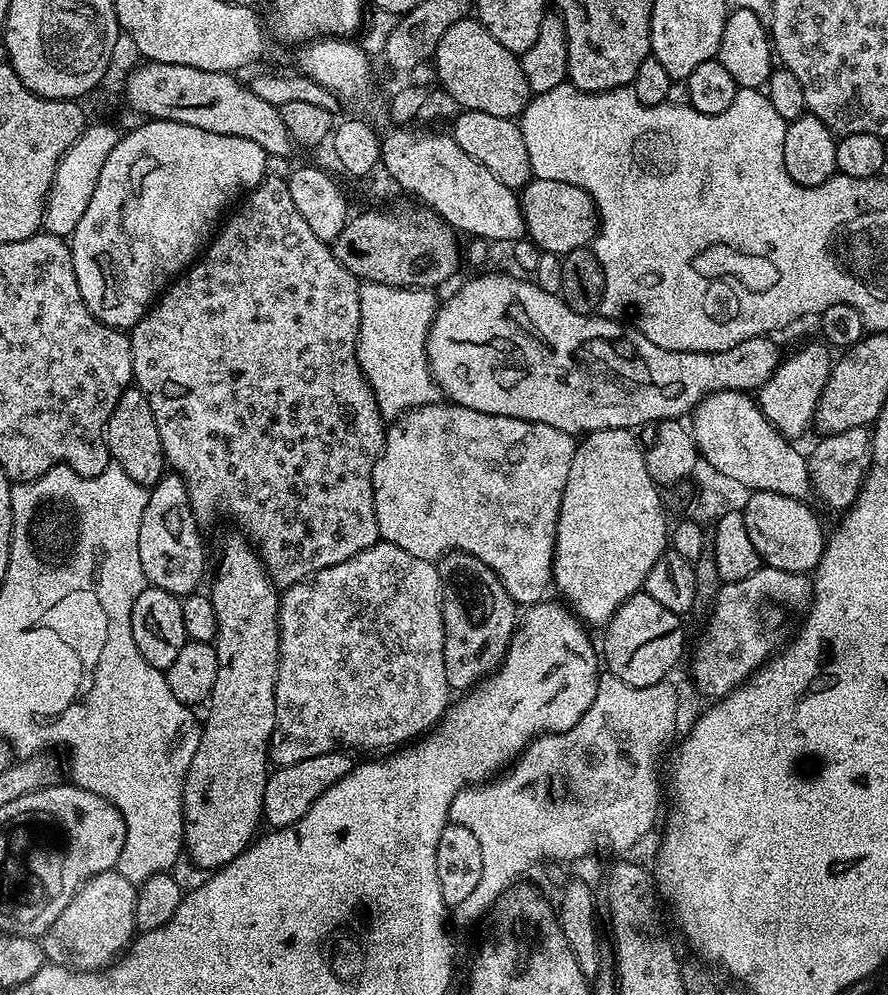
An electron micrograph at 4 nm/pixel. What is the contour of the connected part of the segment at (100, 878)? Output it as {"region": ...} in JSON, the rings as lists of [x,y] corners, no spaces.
{"region":[[[115,870],[92,876],[72,897],[71,902],[58,914],[56,923],[48,929],[43,937],[44,959],[63,968],[75,968],[77,972],[99,970],[112,963],[132,943],[137,931],[134,910],[136,909],[137,885],[131,884],[122,874]]]}

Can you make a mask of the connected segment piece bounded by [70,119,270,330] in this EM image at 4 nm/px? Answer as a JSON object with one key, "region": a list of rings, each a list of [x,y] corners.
{"region":[[[149,119],[147,122],[140,123],[144,124],[138,125],[133,132],[125,131],[121,135],[118,146],[114,146],[114,150],[110,150],[110,154],[106,158],[106,166],[102,166],[102,174],[98,174],[98,186],[94,186],[94,194],[90,197],[90,206],[86,206],[86,214],[82,214],[82,222],[78,222],[78,226],[70,237],[74,274],[78,278],[78,290],[82,294],[82,302],[86,302],[86,306],[90,310],[90,314],[94,314],[94,318],[101,320],[106,326],[121,330],[133,328],[148,313],[149,308],[156,303],[170,281],[179,277],[207,249],[225,215],[224,207],[231,200],[238,199],[240,191],[242,191],[242,196],[242,193],[247,194],[253,188],[258,187],[266,178],[266,173],[269,171],[269,169],[267,170],[268,163],[270,163],[268,153],[262,150],[262,146],[258,146],[258,142],[250,142],[250,138],[238,138],[230,134],[210,134],[210,130],[202,130],[198,126],[186,126],[182,122],[170,122],[169,120]]]}

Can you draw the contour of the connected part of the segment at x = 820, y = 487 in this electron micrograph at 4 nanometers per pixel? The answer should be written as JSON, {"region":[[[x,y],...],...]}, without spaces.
{"region":[[[855,428],[834,432],[820,438],[807,453],[808,473],[812,479],[812,492],[820,495],[824,504],[847,510],[856,503],[864,478],[872,466],[872,434],[868,428]]]}

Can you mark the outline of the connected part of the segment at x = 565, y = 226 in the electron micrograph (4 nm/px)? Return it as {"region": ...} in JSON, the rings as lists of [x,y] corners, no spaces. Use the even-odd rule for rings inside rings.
{"region":[[[533,178],[524,185],[519,197],[527,239],[536,243],[541,252],[563,254],[589,247],[595,240],[598,227],[596,203],[586,190],[570,186],[570,182]]]}

